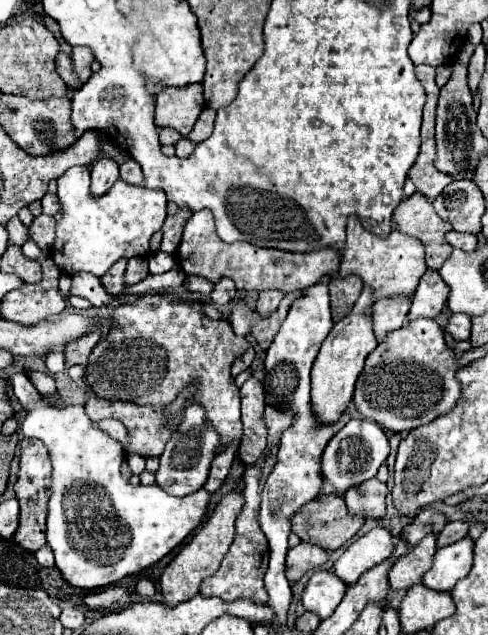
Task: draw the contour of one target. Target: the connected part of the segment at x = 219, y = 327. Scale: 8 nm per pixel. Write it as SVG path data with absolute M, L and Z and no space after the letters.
M149 295L149 297L143 297L141 301L135 301L135 303L125 303L125 305L119 305L117 309L115 309L115 315L113 315L113 321L115 321L115 325L117 325L117 329L113 329L109 335L107 335L107 339L101 339L99 343L97 343L97 347L93 349L93 353L89 355L89 363L87 363L87 367L85 367L85 379L87 379L87 389L91 389L93 393L97 393L99 397L107 397L107 399L121 399L121 401L133 401L133 403L137 403L137 405L151 405L153 409L165 409L175 397L177 397L177 393L191 381L191 379L195 379L195 377L199 377L199 381L201 381L201 385L199 385L199 389L195 391L195 395L185 403L185 407L189 405L189 403L199 403L199 405L203 405L205 409L207 409L207 417L209 417L209 423L219 431L219 435L221 435L221 447L217 449L217 453L219 451L223 451L231 441L239 441L241 439L241 419L239 419L239 389L235 387L235 383L233 383L233 377L231 377L231 373L229 373L229 369L231 369L231 363L249 347L249 341L245 339L245 337L237 337L235 333L233 333L233 329L231 329L231 325L229 325L229 321L225 319L219 319L219 321L215 321L215 319L209 319L197 305L189 305L189 303L175 303L173 299L169 299L169 297L163 297L163 295Z

